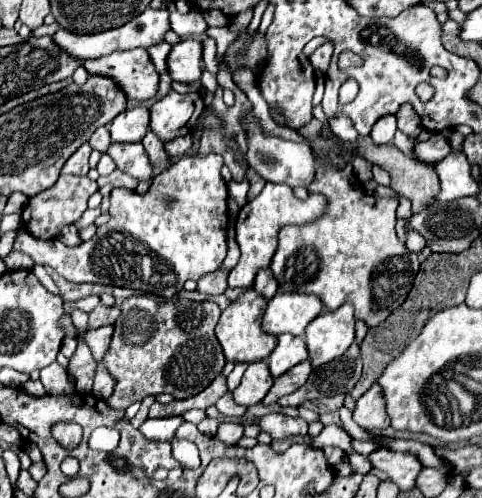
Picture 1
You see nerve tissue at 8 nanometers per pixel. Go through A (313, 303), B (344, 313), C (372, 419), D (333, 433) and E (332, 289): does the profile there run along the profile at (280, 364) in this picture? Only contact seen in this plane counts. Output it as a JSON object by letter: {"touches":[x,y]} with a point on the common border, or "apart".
{"A":{"touches":[292,333]},"B":{"touches":[306,347]},"C":"apart","D":"apart","E":"apart"}

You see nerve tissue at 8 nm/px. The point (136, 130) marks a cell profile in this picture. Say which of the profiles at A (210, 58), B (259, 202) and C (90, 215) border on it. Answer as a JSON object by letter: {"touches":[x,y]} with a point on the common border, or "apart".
{"A":"apart","B":"apart","C":"apart"}

